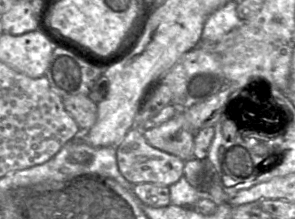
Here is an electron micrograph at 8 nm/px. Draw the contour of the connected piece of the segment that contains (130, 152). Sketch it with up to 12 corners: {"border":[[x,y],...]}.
{"border":[[131,128],[116,148],[133,185],[171,186],[185,161],[152,147]]}

